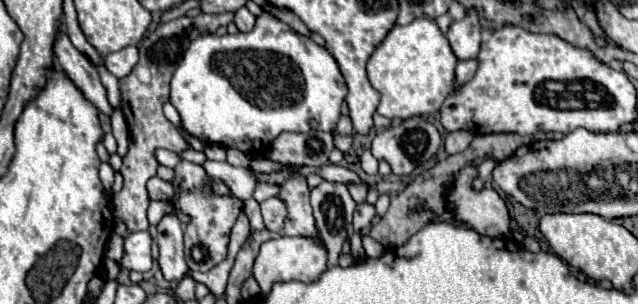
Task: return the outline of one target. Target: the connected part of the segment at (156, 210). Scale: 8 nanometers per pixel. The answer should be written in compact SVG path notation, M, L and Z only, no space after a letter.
M150 201L150 207L148 207L148 221L150 221L150 225L158 225L160 219L164 217L164 213L176 213L176 217L182 223L188 221L188 215L180 213L180 209L176 209L176 205L166 203L166 201Z

